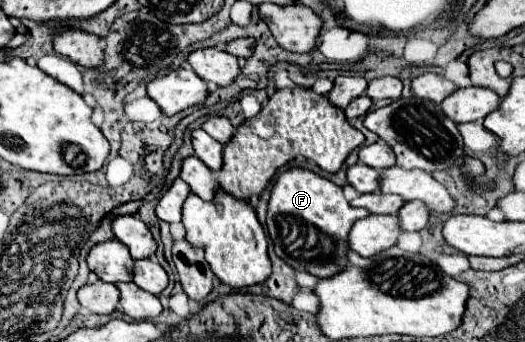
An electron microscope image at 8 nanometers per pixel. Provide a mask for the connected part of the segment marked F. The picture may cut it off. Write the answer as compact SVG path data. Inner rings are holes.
M288 169L272 187L266 225L276 247L274 251L282 261L296 271L306 271L318 279L328 279L344 271L348 265L348 233L358 219L368 215L370 211L352 207L342 189L332 181L306 169Z

